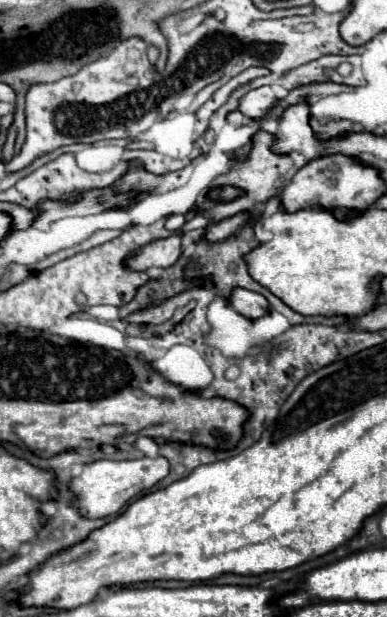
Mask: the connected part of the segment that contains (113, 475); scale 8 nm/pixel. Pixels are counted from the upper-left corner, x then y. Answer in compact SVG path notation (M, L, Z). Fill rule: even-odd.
M142 457L140 461L94 461L90 465L84 465L84 471L72 479L70 489L76 493L76 507L84 517L110 517L116 515L126 501L130 501L136 493L154 487L160 479L164 479L170 471L168 461L164 457L150 459ZM144 459L144 461L142 461Z

